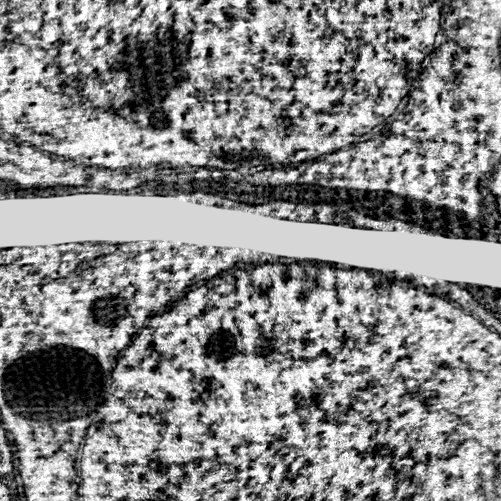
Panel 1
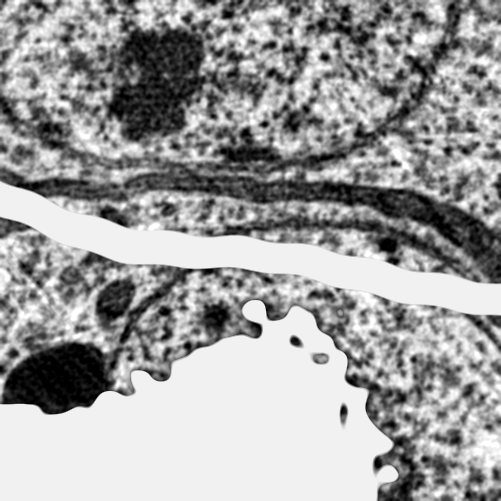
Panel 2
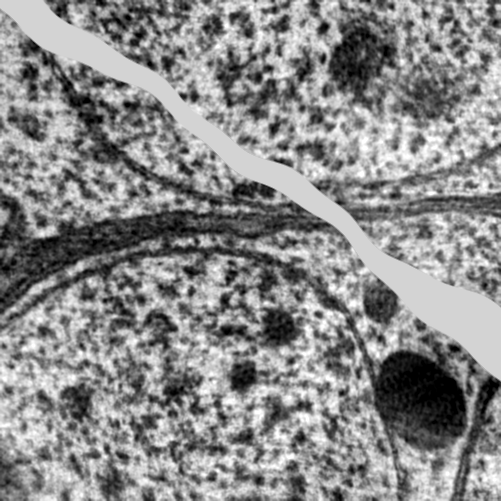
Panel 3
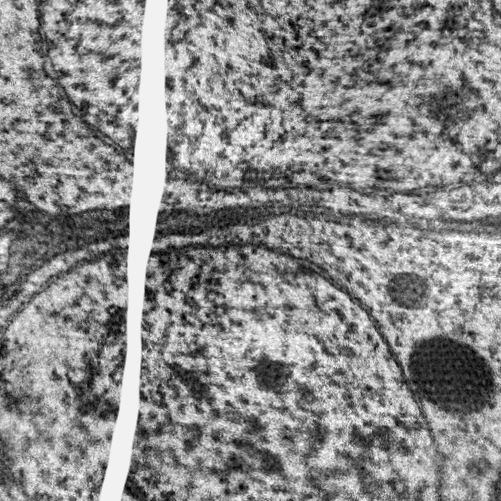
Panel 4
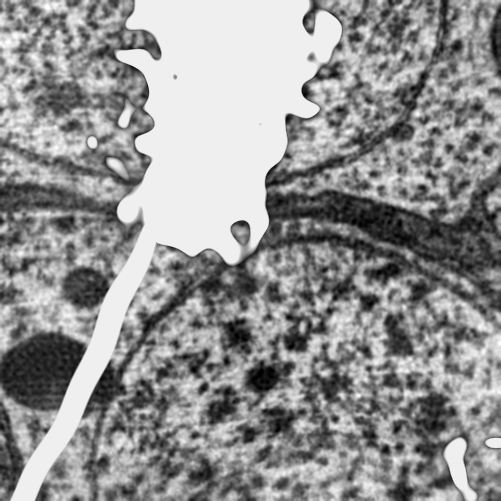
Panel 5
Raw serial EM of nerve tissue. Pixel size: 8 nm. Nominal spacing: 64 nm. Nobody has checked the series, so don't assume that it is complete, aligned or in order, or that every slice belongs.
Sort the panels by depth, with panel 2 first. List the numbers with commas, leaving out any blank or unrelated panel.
2, 1, 3, 5, 4

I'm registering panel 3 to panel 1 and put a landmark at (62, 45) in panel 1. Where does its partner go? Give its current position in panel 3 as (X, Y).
(449, 32)

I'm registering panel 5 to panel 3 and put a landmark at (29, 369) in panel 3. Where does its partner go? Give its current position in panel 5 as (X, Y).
(486, 379)

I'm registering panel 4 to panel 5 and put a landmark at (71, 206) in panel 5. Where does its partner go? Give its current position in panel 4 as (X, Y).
(422, 225)

